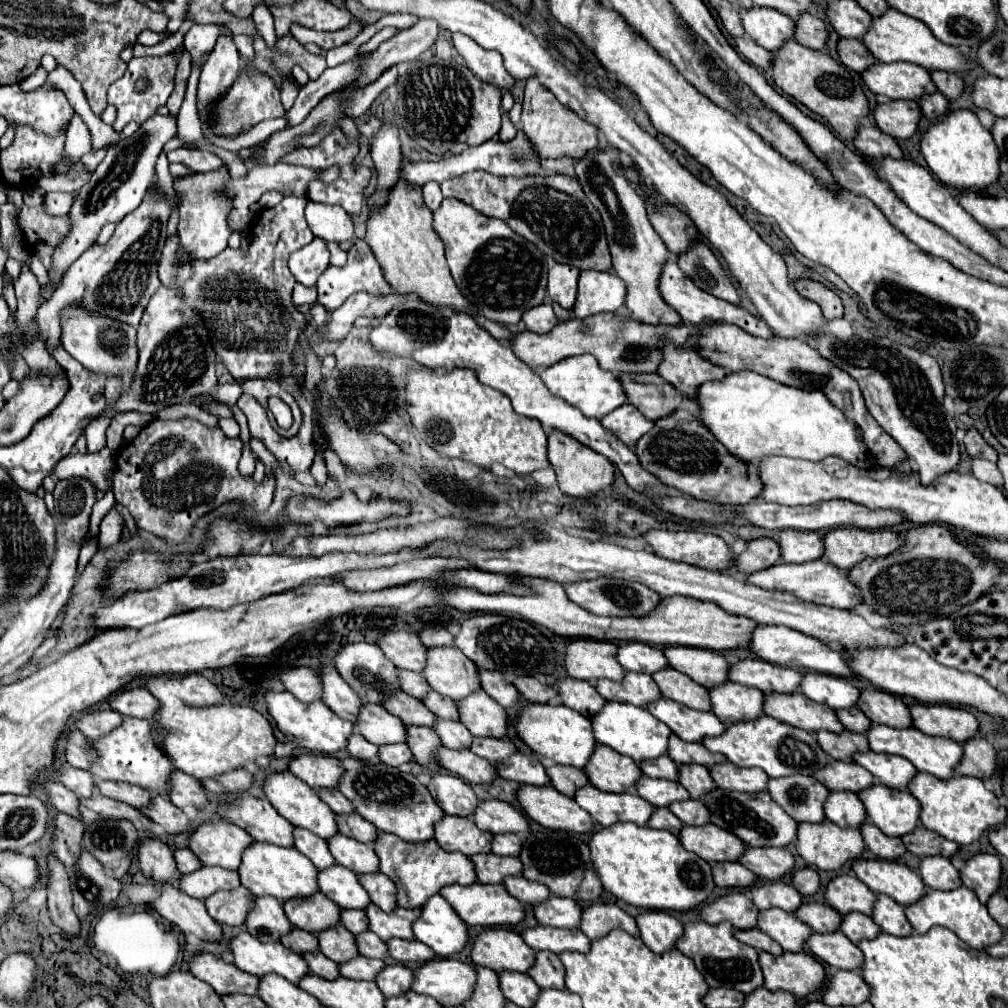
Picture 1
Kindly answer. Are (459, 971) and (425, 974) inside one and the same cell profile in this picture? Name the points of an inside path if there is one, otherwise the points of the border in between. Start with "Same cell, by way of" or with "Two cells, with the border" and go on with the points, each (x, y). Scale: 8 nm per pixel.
Same cell, by way of (428, 976)

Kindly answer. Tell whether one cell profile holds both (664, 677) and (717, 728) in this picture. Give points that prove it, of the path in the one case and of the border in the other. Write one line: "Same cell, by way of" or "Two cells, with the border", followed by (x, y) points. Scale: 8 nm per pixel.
Two cells, with the border (664, 697), (680, 702), (681, 704), (685, 704), (685, 706), (688, 706), (693, 710), (710, 712)

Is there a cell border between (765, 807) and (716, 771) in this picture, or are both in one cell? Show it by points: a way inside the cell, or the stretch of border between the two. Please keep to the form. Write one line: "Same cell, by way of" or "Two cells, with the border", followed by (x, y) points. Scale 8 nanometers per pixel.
Two cells, with the border (716, 787), (722, 788), (723, 790), (744, 793), (757, 793), (765, 791), (766, 789)

